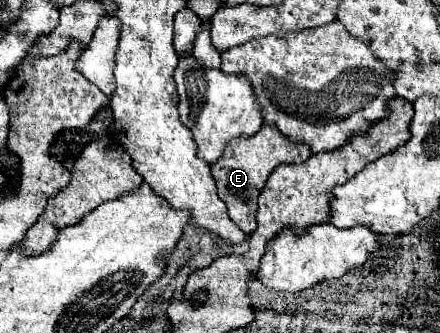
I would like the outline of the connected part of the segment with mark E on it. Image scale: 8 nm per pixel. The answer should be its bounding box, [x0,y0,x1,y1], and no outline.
[210,125,310,233]

